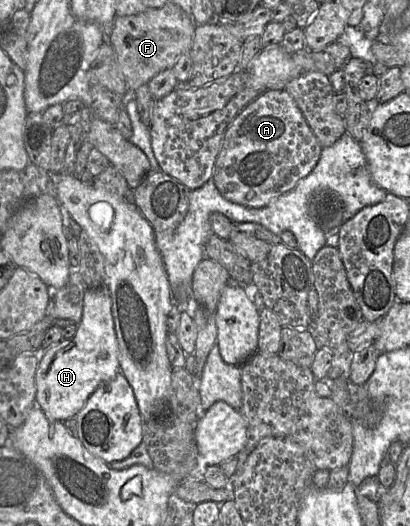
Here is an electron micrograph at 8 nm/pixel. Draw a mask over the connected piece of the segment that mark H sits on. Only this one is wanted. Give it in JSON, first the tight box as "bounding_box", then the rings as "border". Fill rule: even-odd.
{"bounding_box":[35,285,120,421],"border":[[[105,285],[96,288],[87,288],[84,295],[83,313],[81,321],[78,324],[76,334],[69,340],[62,340],[59,343],[51,346],[47,350],[39,354],[39,363],[35,375],[36,397],[35,404],[52,420],[65,421],[69,418],[75,417],[78,412],[84,407],[90,395],[102,384],[112,380],[118,373],[120,373],[119,365],[119,348],[115,332],[114,321],[111,311],[111,297],[110,292]]]}

